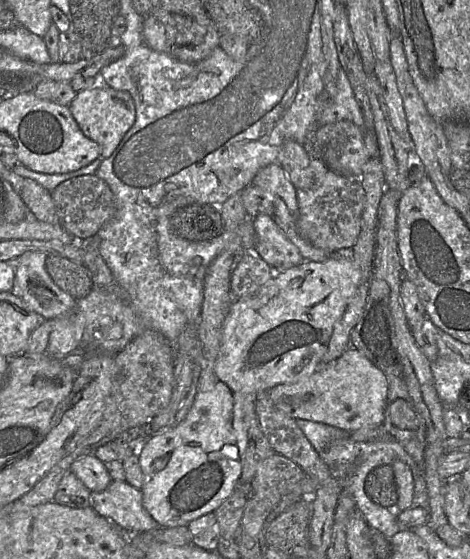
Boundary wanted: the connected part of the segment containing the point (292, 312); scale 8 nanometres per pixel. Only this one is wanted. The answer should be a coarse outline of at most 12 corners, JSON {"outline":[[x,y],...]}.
{"outline":[[305,261],[234,300],[186,417],[138,446],[160,528],[242,475],[246,404],[322,363],[361,273]]}

